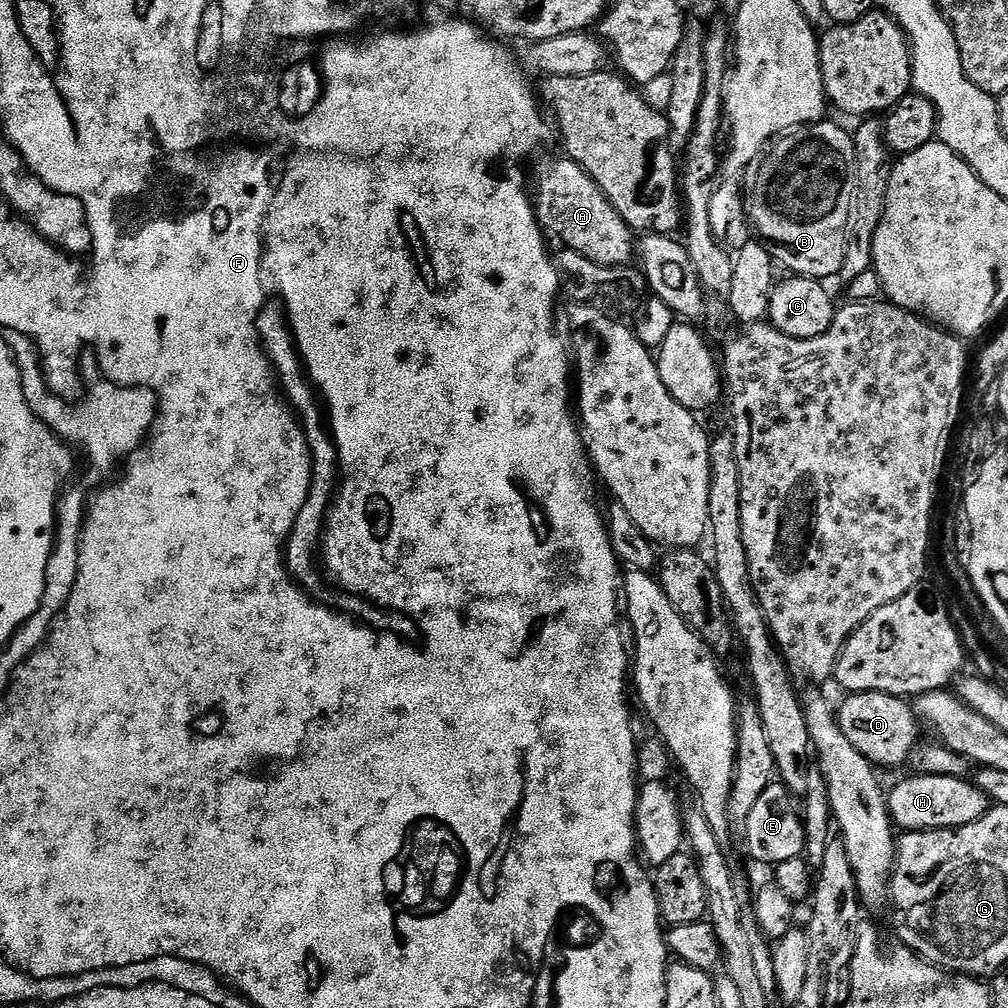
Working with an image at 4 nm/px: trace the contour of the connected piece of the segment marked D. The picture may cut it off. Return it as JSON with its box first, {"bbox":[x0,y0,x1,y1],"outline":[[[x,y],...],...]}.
{"bbox":[838,692,922,769],"outline":[[[854,692],[843,698],[845,700],[838,704],[838,723],[842,734],[850,738],[850,746],[854,746],[858,754],[862,754],[872,765],[879,766],[881,769],[904,766],[907,756],[921,739],[922,724],[913,711],[913,705],[907,699],[881,692]]]}

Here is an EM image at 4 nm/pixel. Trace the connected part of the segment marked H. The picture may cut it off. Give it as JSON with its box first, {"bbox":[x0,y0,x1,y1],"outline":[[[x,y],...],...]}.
{"bbox":[887,775,990,831],"outline":[[[911,775],[887,795],[888,812],[901,831],[961,828],[987,814],[990,801],[971,779],[963,776]]]}

